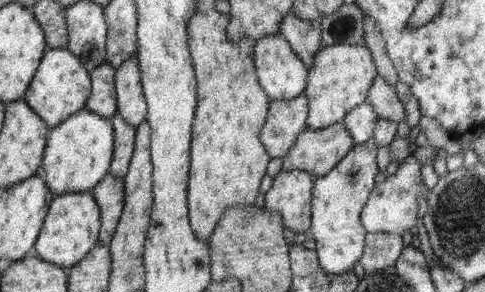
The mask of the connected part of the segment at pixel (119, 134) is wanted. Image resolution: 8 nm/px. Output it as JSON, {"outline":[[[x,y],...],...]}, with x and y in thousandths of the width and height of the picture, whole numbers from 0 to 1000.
{"outline":[[[243,384],[227,414],[235,449],[235,507],[225,589],[243,613],[256,613],[276,521],[280,442],[252,408]]]}

